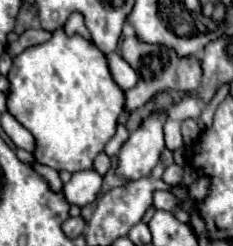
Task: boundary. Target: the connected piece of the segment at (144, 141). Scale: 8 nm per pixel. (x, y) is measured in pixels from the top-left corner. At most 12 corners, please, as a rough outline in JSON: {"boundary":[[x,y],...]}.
{"boundary":[[164,114],[130,132],[118,152],[124,180],[150,176],[164,148]]}

